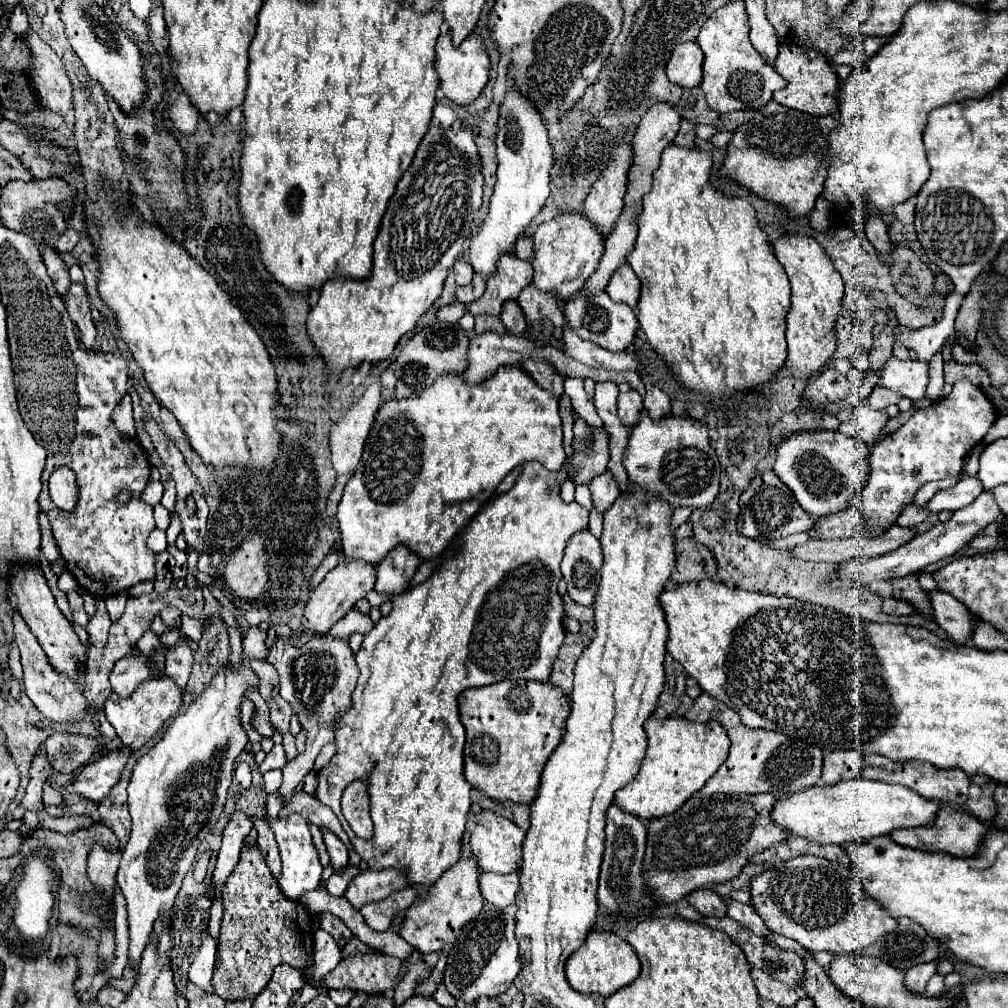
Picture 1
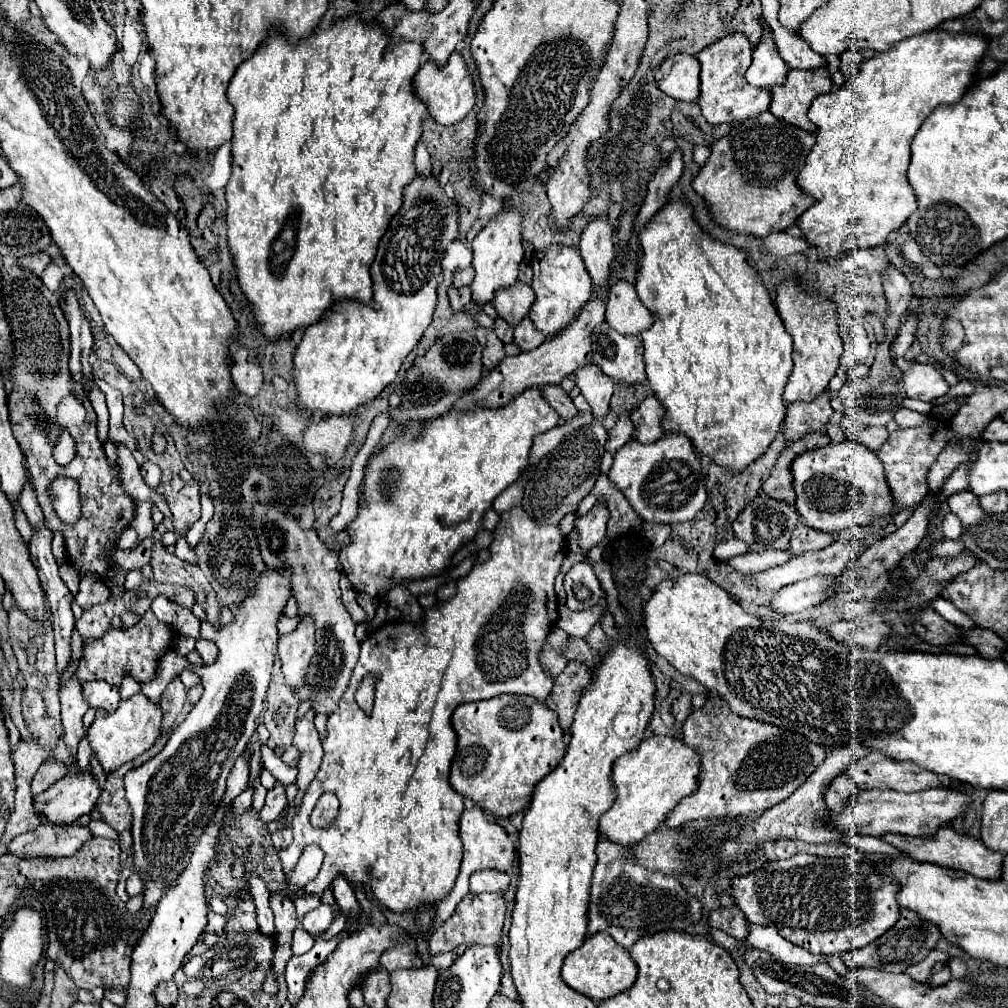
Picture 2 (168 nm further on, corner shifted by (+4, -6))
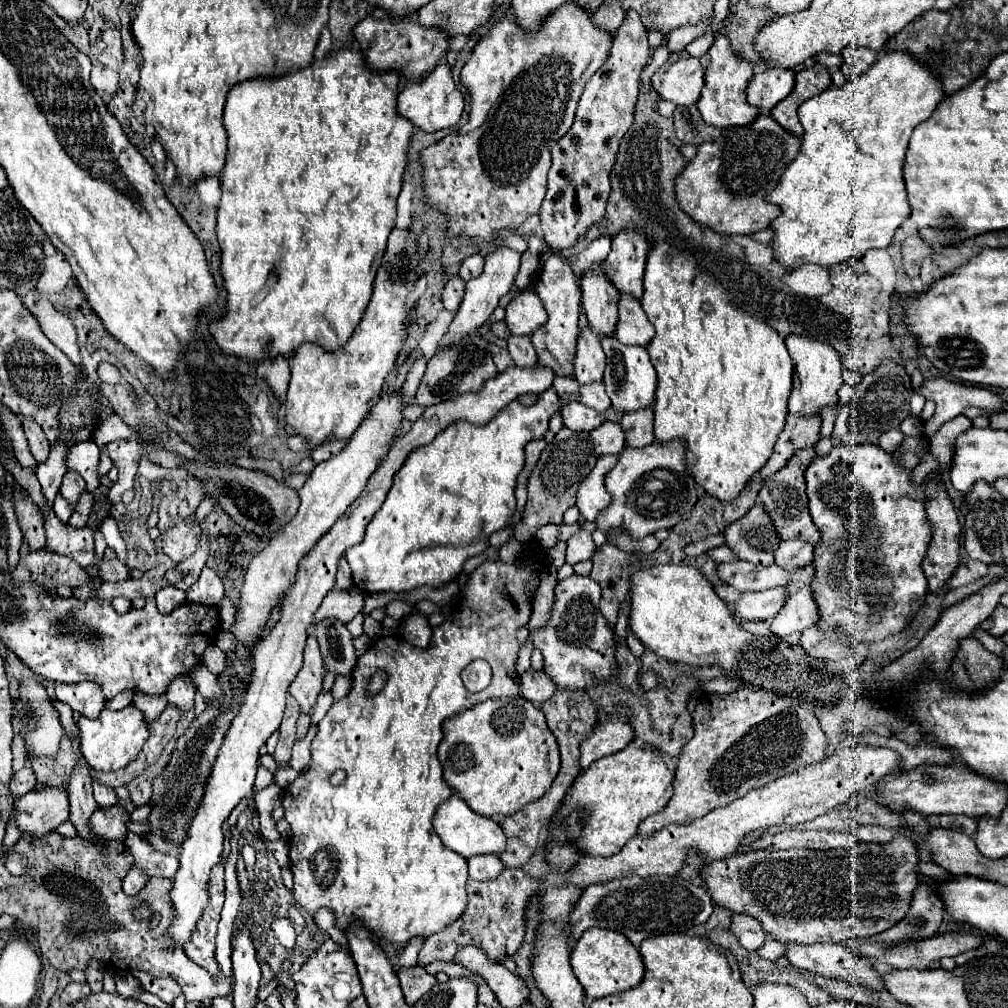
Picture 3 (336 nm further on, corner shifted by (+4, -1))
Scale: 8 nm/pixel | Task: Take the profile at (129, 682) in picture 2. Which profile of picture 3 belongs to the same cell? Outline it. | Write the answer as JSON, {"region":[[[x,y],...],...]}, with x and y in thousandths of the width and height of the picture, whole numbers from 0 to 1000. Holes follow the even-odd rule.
{"region":[[[126,685],[126,687],[116,688],[112,694],[108,694],[108,696],[106,696],[106,702],[110,702],[110,704],[120,704],[120,702],[128,700],[128,698],[130,698],[130,694],[132,694],[132,687],[130,687],[130,685]]]}

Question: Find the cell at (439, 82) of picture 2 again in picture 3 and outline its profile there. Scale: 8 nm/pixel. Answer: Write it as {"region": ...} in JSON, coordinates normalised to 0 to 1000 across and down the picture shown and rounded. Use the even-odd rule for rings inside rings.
{"region":[[[436,63],[426,75],[422,75],[420,79],[406,79],[402,83],[402,87],[396,93],[396,113],[400,113],[402,117],[406,117],[414,127],[422,129],[422,131],[434,131],[439,127],[445,127],[449,123],[455,121],[459,107],[461,107],[461,97],[455,91],[453,83],[449,81],[447,75],[447,67],[443,63]]]}

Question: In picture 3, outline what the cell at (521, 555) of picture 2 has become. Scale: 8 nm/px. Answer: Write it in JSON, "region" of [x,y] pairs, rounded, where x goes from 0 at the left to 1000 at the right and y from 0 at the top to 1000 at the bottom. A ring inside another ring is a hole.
{"region":[[[527,542],[521,548],[521,556],[521,560],[481,556],[463,573],[453,609],[430,623],[424,643],[410,641],[402,635],[390,635],[390,631],[380,631],[354,653],[354,661],[348,669],[348,687],[332,696],[314,718],[314,730],[309,738],[307,766],[299,766],[281,786],[283,813],[291,823],[287,833],[291,889],[307,907],[318,899],[326,899],[332,903],[334,919],[338,923],[344,923],[344,919],[356,911],[372,931],[380,929],[394,940],[400,940],[406,931],[424,931],[428,925],[453,913],[461,903],[463,853],[443,841],[430,821],[434,802],[449,788],[439,774],[439,762],[434,752],[434,742],[439,732],[438,718],[441,712],[483,692],[517,690],[517,677],[511,665],[517,645],[513,627],[527,613],[527,593],[535,583],[541,565],[539,548],[527,548]],[[473,653],[485,657],[489,675],[481,685],[469,688],[459,681],[457,667]],[[372,665],[384,665],[386,675],[374,690],[364,692],[362,681]],[[334,762],[344,766],[344,774],[338,780],[328,780],[326,772]]]}

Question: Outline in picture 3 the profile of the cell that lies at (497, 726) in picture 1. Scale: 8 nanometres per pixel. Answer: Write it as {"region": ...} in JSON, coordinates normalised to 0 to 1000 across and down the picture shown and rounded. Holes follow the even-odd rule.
{"region":[[[519,690],[509,692],[485,692],[447,710],[439,716],[439,734],[436,738],[436,754],[439,760],[441,776],[461,792],[461,796],[481,810],[511,808],[527,794],[537,792],[555,764],[555,740],[549,726],[543,720],[537,702],[531,702]]]}

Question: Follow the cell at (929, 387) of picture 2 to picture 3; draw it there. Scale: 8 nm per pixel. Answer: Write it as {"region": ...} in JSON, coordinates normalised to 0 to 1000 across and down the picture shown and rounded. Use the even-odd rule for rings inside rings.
{"region":[[[936,373],[918,375],[910,389],[914,393],[918,393],[920,397],[926,397],[930,401],[928,411],[916,421],[918,433],[922,433],[922,435],[926,435],[926,431],[934,425],[934,421],[955,411],[955,407],[959,403],[997,407],[997,399],[991,397],[983,387],[957,383],[953,379],[945,379],[945,377],[936,375]]]}

